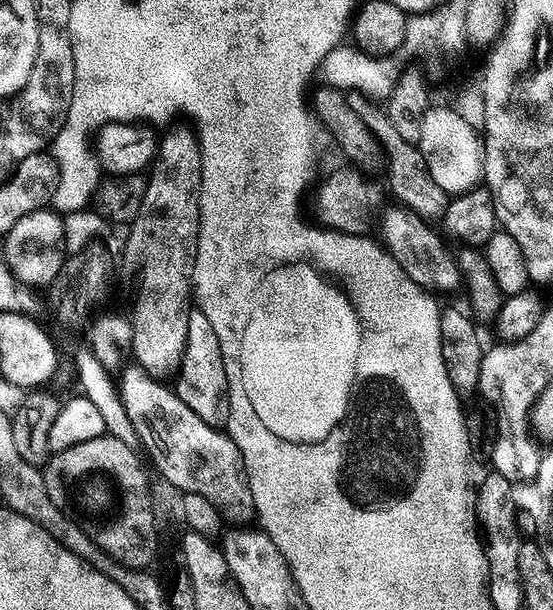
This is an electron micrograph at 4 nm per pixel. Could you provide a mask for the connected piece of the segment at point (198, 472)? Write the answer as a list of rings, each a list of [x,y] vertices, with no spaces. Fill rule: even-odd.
[[[138,365],[124,366],[117,379],[119,396],[123,399],[125,413],[133,421],[138,442],[143,442],[145,450],[151,454],[153,462],[159,466],[158,474],[171,482],[182,493],[201,493],[205,501],[213,501],[224,520],[235,525],[247,525],[255,515],[255,506],[247,476],[243,469],[243,459],[231,436],[218,427],[205,425],[185,401],[175,396],[174,390],[166,382],[148,375]]]

